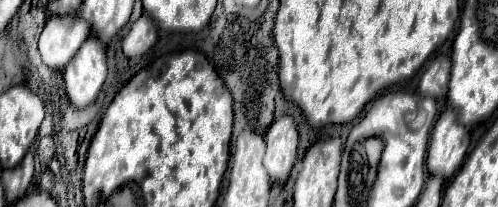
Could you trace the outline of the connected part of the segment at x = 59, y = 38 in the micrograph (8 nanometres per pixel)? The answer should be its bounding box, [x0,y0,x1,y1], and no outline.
[38,16,90,70]

